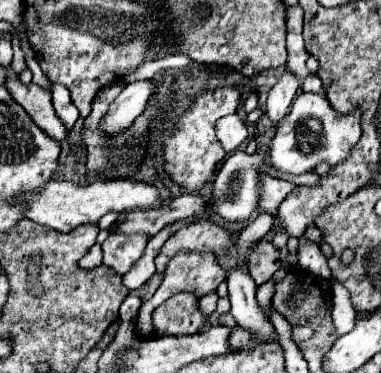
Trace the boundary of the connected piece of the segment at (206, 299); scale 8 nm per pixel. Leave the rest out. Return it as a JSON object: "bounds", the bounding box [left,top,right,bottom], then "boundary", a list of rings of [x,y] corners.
{"bounds":[200,292,218,316],"boundary":[[[216,292],[202,296],[202,298],[200,298],[200,310],[202,310],[206,316],[210,316],[210,314],[216,310],[216,300],[218,300],[218,294],[216,294]]]}

